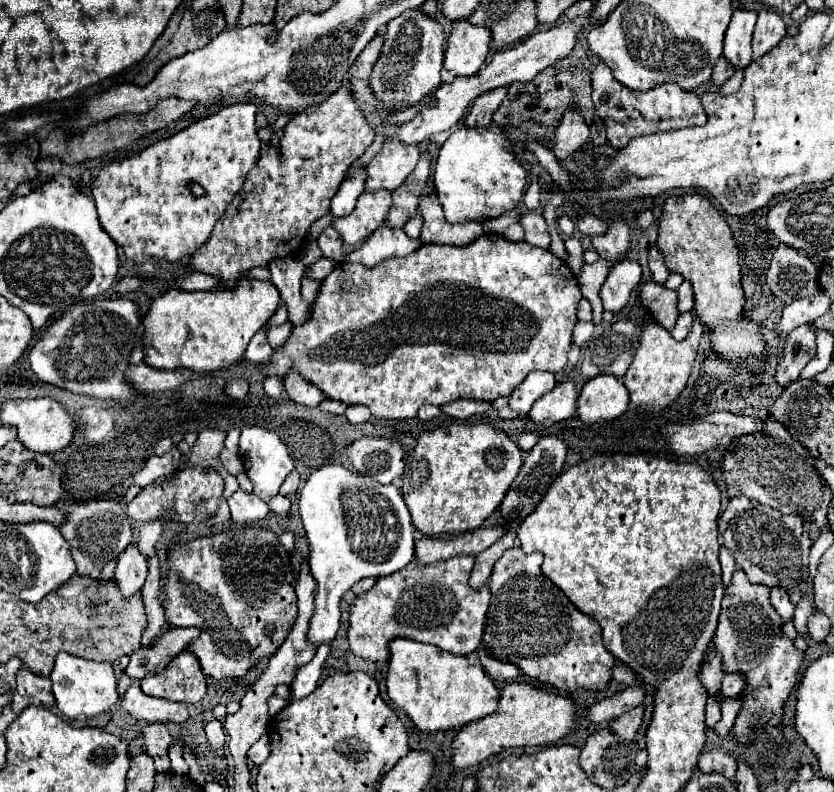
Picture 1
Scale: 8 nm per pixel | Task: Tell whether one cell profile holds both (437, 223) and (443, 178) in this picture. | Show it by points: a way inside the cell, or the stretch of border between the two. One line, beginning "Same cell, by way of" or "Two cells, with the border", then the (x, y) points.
Two cells, with the border (435, 195), (437, 195), (437, 197), (439, 198), (439, 203), (441, 203), (442, 205), (446, 220), (450, 224), (481, 221)

